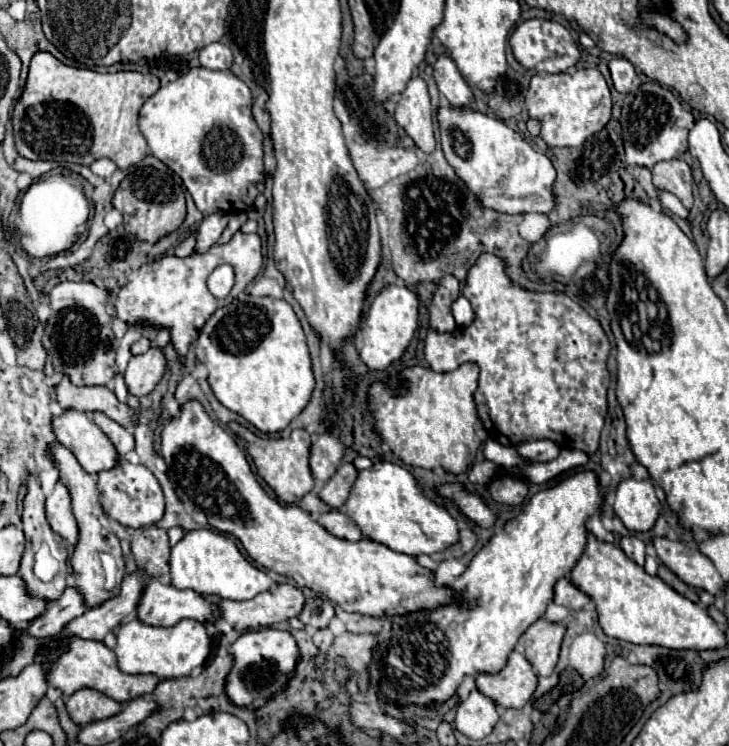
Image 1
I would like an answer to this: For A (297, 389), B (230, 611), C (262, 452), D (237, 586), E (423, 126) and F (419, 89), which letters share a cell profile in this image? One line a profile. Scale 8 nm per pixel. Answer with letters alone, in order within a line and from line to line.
A
B
C
D
E F

